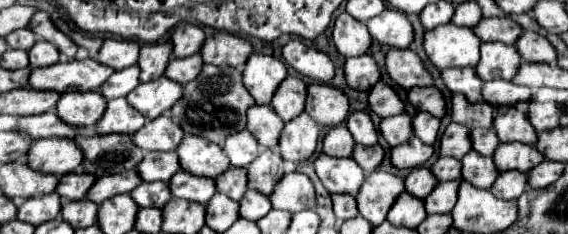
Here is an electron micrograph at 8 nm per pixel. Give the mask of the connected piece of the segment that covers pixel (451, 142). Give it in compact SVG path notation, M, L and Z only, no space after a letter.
M451 123L445 129L443 137L441 137L439 153L441 155L451 155L455 159L461 159L469 151L471 151L471 147L469 147L469 129L461 127L459 123Z

